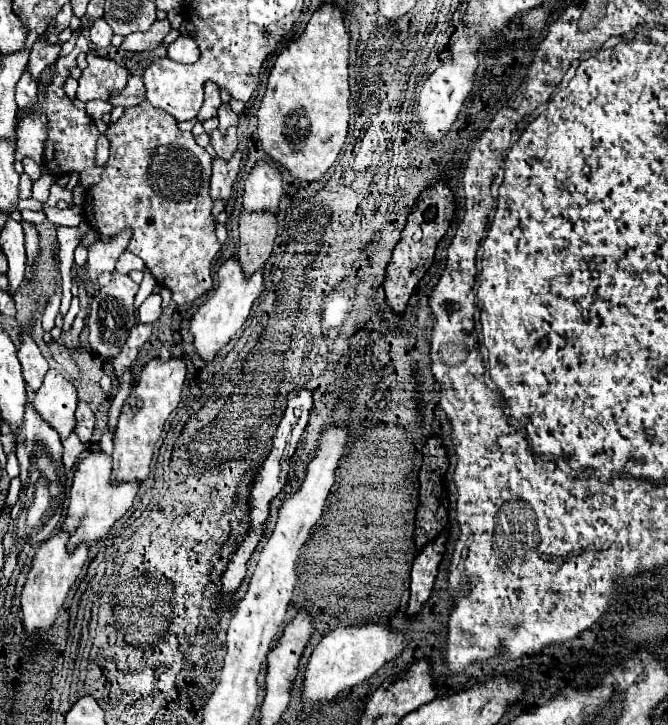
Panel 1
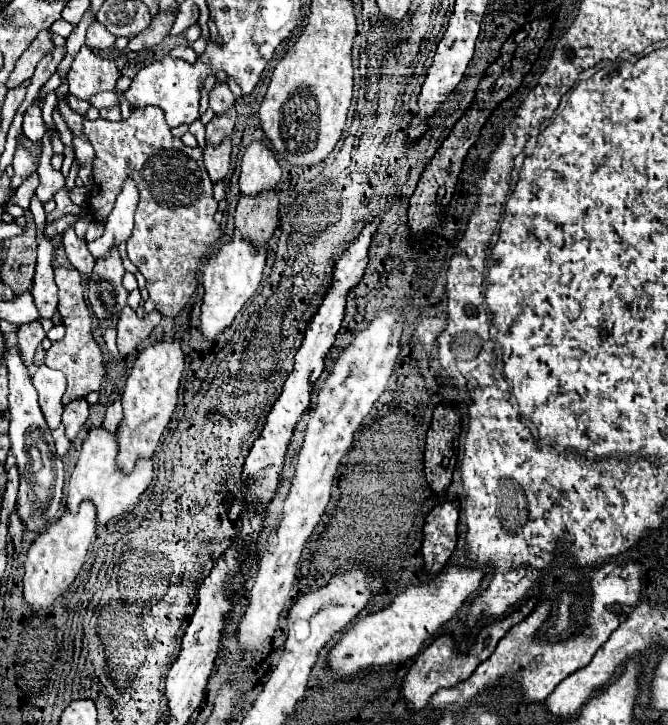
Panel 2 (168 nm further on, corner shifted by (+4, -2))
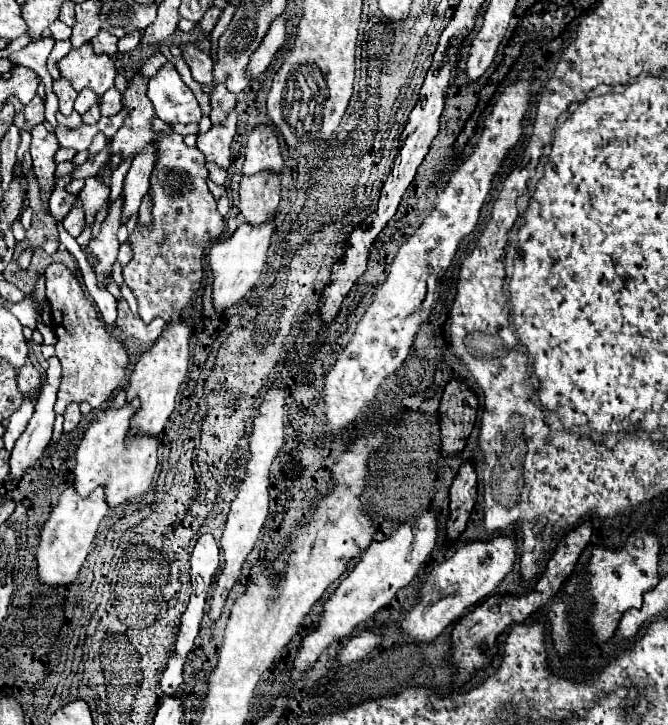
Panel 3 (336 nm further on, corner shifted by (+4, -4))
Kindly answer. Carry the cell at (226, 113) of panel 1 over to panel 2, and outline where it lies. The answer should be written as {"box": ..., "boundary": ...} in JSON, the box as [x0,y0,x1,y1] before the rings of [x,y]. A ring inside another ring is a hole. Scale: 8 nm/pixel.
{"box":[209,84,235,116],"boundary":[[[215,84],[215,88],[209,92],[209,108],[219,116],[225,114],[235,106],[235,96],[231,94],[227,84]]]}

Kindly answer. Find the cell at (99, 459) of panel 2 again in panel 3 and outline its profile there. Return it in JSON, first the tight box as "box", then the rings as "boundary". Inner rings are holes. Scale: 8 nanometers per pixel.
{"box":[75,400,159,508],"boundary":[[[139,400],[127,402],[121,408],[109,406],[85,432],[77,448],[75,466],[75,490],[81,496],[87,496],[97,486],[105,486],[107,502],[115,508],[133,496],[141,496],[149,488],[157,466],[159,440],[143,434],[129,434],[129,418],[133,418],[137,410]]]}

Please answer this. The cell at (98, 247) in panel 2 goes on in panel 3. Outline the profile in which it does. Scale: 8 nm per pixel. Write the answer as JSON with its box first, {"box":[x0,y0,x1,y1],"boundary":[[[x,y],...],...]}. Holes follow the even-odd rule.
{"box":[123,144,159,224],"boundary":[[[149,144],[147,148],[143,148],[143,152],[139,152],[133,158],[131,170],[125,176],[123,182],[123,196],[125,196],[125,204],[123,204],[123,224],[127,222],[129,216],[137,214],[143,196],[149,192],[149,178],[155,166],[155,156],[159,156],[159,152],[155,152],[155,144]]]}

